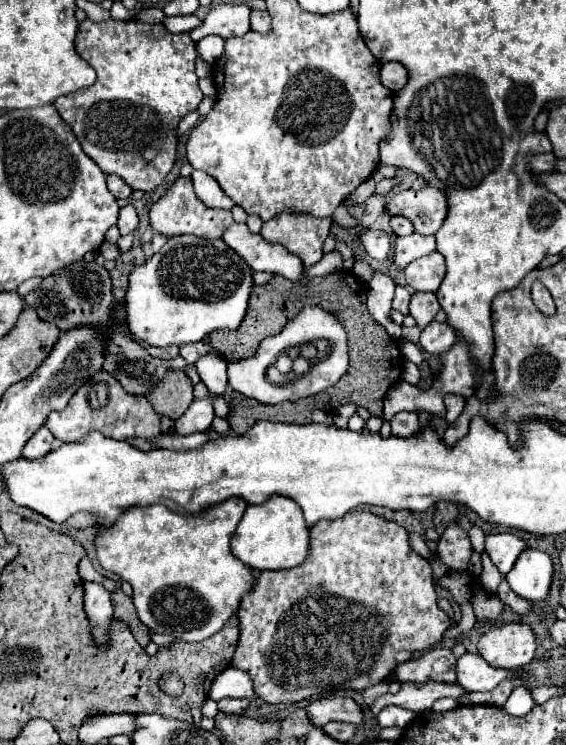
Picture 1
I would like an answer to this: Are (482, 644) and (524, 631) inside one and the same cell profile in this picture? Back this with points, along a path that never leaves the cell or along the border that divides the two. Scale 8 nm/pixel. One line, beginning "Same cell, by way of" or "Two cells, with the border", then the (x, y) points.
Same cell, by way of (522, 634)

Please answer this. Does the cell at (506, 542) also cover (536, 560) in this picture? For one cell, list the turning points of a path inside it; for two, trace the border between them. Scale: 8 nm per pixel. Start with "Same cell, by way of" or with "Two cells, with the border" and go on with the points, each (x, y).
Two cells, with the border (505, 576), (513, 568), (513, 565), (516, 565), (517, 557), (520, 557), (520, 554), (524, 552), (526, 548), (529, 547)

